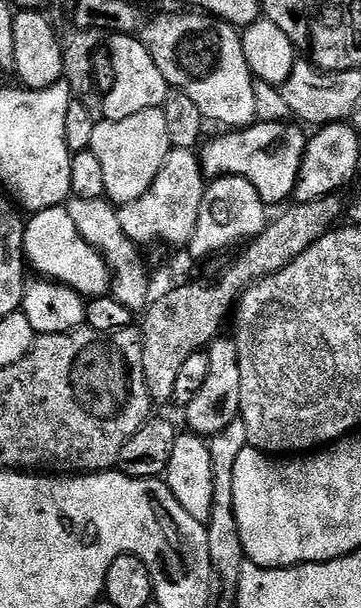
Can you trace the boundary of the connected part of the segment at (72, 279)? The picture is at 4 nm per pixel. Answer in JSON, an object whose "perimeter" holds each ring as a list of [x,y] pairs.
{"perimeter":[[[66,205],[34,211],[26,219],[23,232],[23,252],[26,261],[44,279],[60,282],[83,295],[84,299],[102,298],[108,293],[111,276],[105,260],[77,232]]]}

